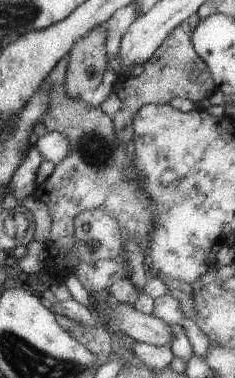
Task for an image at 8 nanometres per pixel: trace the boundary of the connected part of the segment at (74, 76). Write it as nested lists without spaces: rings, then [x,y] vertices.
[[[104,24],[90,29],[68,51],[66,79],[62,89],[70,99],[86,99],[102,82],[106,71]]]

